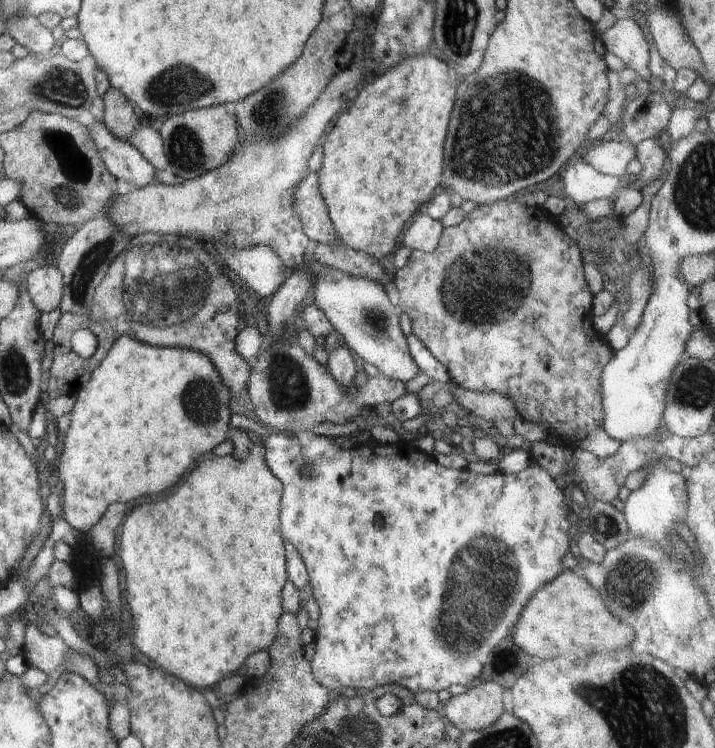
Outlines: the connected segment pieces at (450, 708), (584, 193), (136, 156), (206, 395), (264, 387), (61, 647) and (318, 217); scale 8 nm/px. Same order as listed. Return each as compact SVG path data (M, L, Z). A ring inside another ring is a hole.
M477 682L474 686L468 686L463 694L452 696L448 702L442 704L441 713L446 716L456 728L462 731L474 732L484 730L492 726L506 710L504 710L504 688L496 682Z
M580 156L574 157L571 163L563 170L564 190L571 205L582 206L592 200L612 197L628 184L627 175L618 177L600 174Z
M102 122L86 126L88 134L100 152L106 168L117 179L134 182L139 188L144 188L156 180L156 168L148 162L130 143L110 136L108 128Z
M120 336L76 397L60 456L57 490L63 490L62 518L84 535L98 524L110 502L130 502L172 488L198 456L228 439L230 392L210 358L196 350L150 346Z
M288 339L265 345L250 366L248 380L249 403L262 426L280 433L314 431L321 423L336 425L351 423L365 409L375 409L378 404L392 403L407 392L406 384L387 378L384 374L370 377L364 386L350 383L344 387L336 381L322 364L309 356L296 340Z
M38 623L26 626L24 658L27 665L43 670L48 676L54 675L56 668L64 662L64 652L72 650L60 636L48 636L38 630Z
M318 173L307 174L294 190L294 210L305 226L312 244L332 245L340 242L339 235L329 218L328 209L318 188Z

